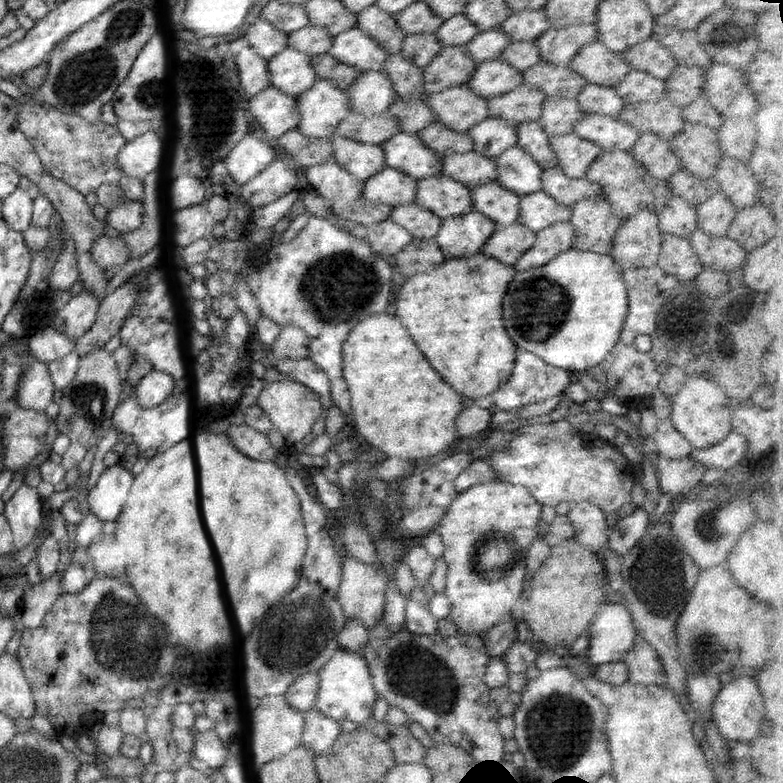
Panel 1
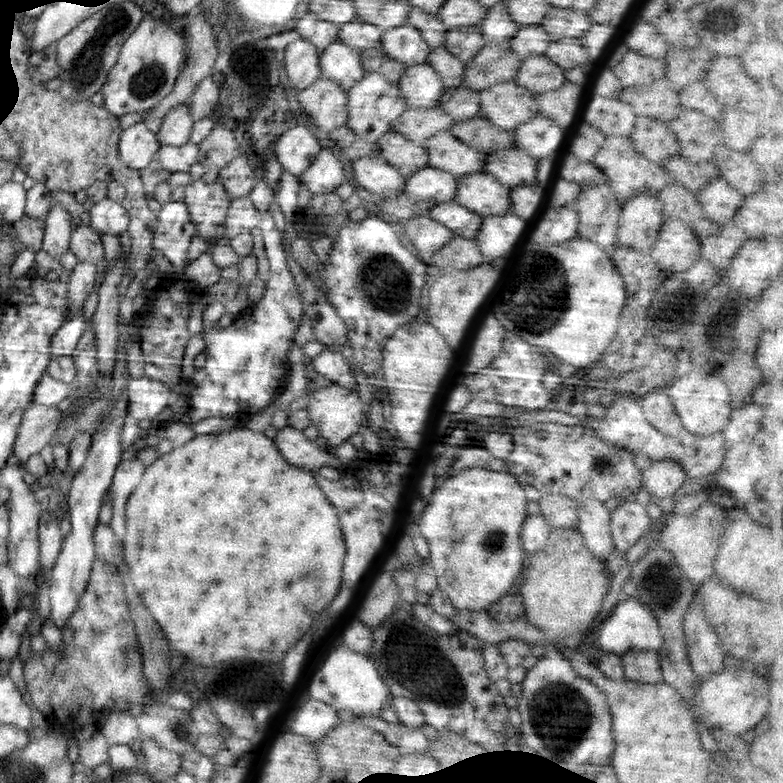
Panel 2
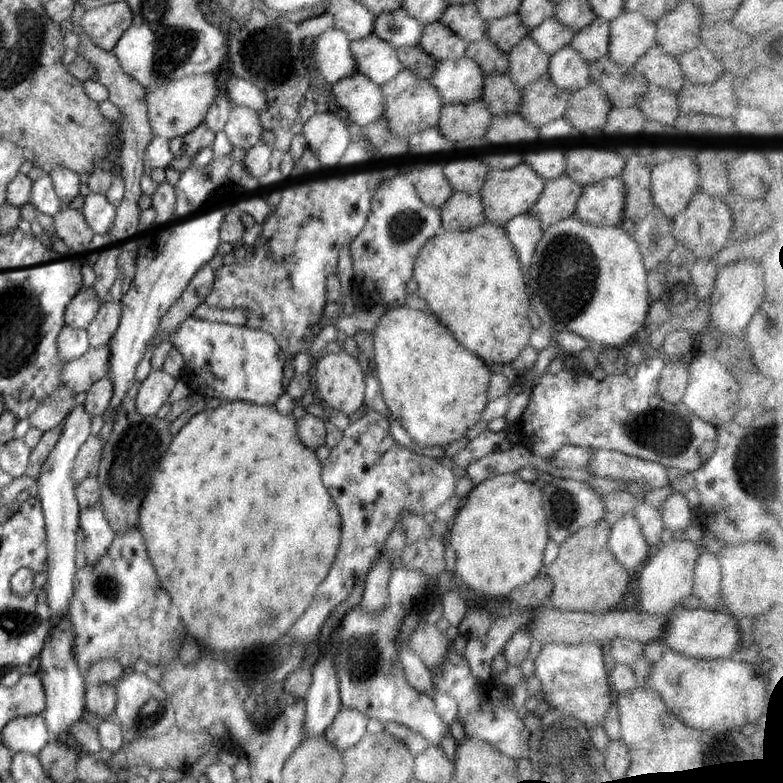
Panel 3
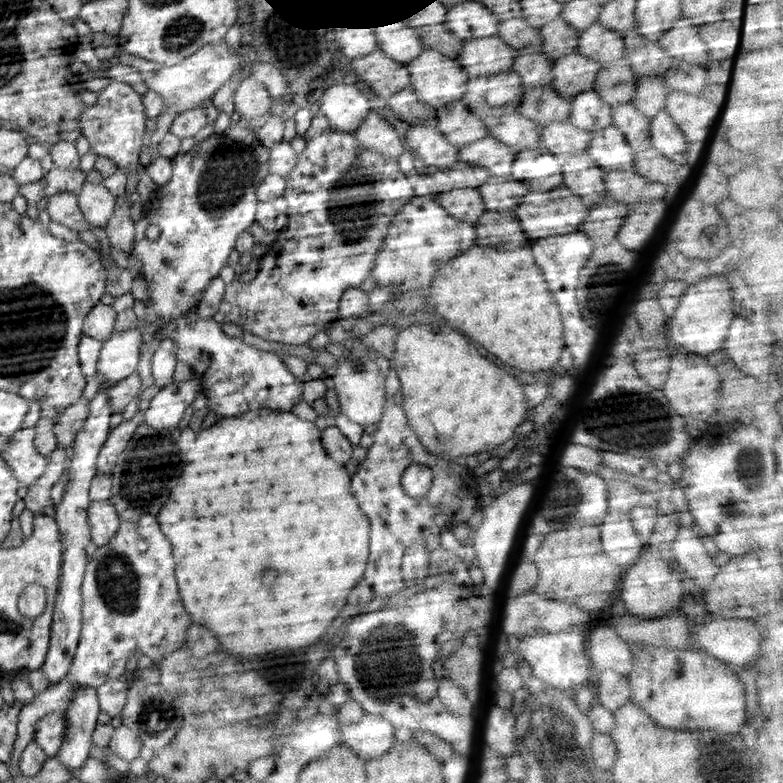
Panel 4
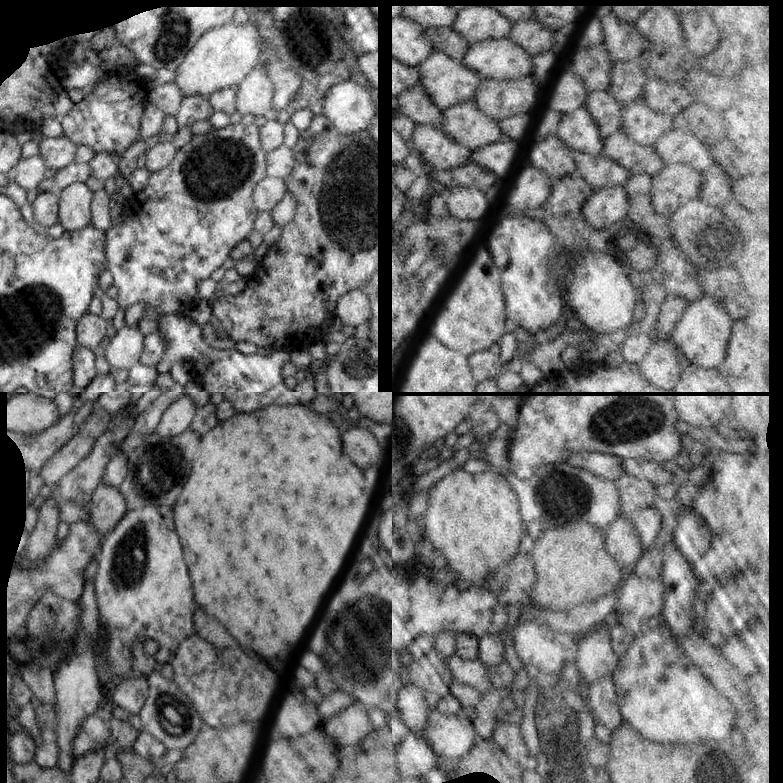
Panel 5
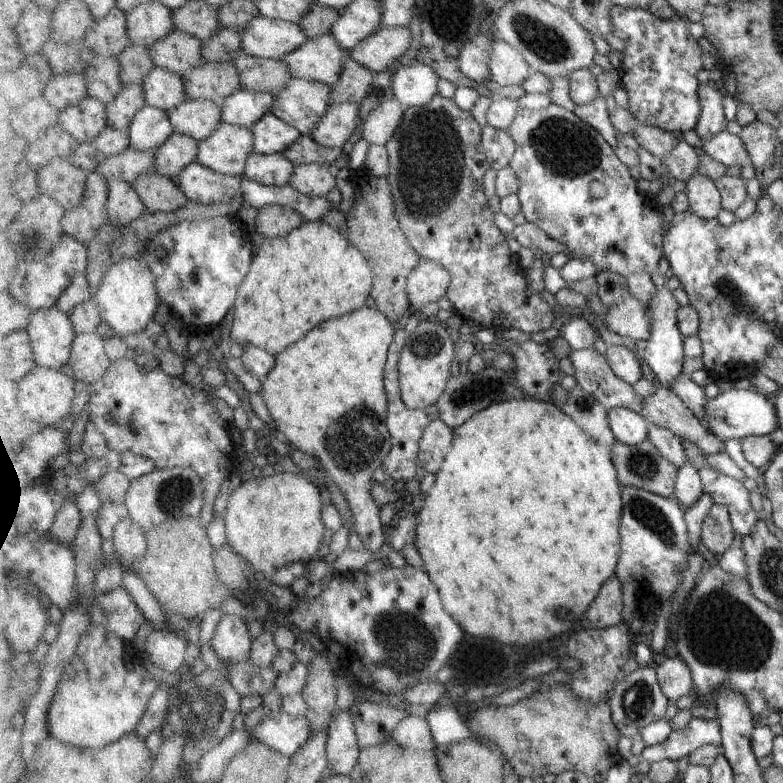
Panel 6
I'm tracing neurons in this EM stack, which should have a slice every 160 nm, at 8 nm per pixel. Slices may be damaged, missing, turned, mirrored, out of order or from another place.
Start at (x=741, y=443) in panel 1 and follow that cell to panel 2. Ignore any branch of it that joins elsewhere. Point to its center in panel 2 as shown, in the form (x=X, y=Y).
(x=627, y=426)

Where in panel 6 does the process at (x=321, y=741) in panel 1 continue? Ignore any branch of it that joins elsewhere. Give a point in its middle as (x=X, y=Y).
(x=412, y=732)

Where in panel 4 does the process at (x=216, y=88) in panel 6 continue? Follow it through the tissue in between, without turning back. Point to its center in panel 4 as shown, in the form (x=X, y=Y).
(x=543, y=106)

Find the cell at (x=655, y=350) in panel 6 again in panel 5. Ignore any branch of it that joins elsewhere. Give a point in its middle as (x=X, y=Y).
(x=117, y=392)

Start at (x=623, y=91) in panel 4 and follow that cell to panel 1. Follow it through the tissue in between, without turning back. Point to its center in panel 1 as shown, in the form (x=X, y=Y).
(x=523, y=106)

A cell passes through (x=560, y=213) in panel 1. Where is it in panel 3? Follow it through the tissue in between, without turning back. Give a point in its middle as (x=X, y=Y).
(x=585, y=165)

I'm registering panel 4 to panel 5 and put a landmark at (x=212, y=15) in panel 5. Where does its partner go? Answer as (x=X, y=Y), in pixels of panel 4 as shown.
(x=222, y=5)

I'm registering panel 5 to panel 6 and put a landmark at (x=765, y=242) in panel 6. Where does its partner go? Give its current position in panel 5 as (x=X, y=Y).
(x=8, y=251)

